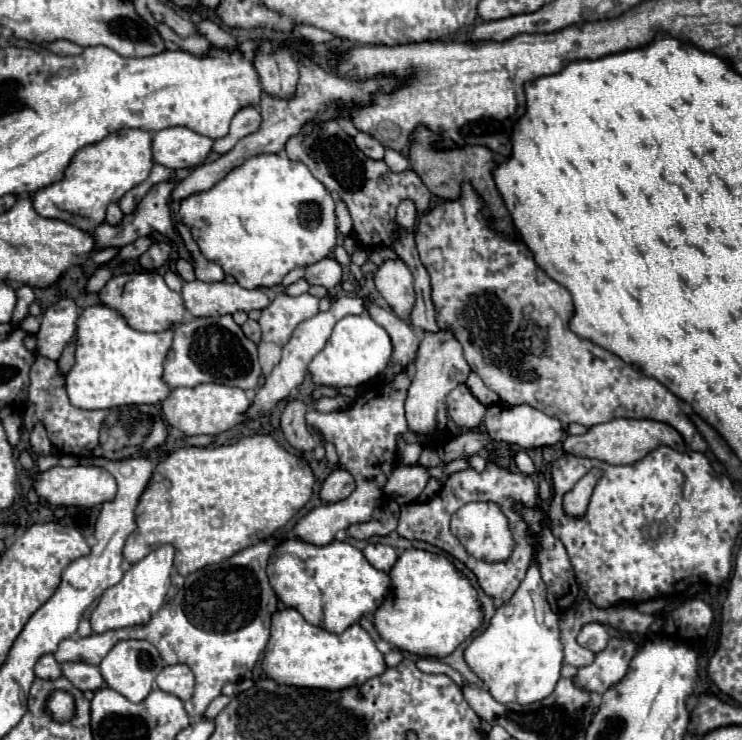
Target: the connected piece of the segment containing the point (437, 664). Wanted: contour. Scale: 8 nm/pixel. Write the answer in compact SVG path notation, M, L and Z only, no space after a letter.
M420 658L420 660L416 660L416 666L418 666L422 672L426 672L426 674L446 674L446 676L450 676L458 686L464 684L462 676L460 676L454 668L450 668L448 664L440 662L440 660L436 660L436 658Z

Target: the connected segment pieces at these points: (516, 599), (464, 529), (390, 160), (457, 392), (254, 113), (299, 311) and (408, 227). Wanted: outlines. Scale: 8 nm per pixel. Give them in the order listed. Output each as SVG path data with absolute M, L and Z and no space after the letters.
M538 564L528 568L514 596L496 610L486 630L464 650L470 670L486 682L490 694L504 704L532 704L550 696L560 678L562 656L558 616L550 610L546 600L546 586L540 578Z
M470 502L452 516L452 532L466 552L484 562L506 562L514 550L514 538L504 512L494 502Z
M386 150L384 162L388 164L388 168L392 172L404 172L404 170L408 170L408 160L400 152L396 152L396 150Z
M466 384L456 386L448 398L446 398L446 406L448 406L448 414L450 418L460 426L460 428L476 428L482 418L486 408L470 394L470 390L466 388Z
M244 106L236 112L236 116L232 118L232 124L230 124L230 132L224 136L224 138L218 138L214 142L214 152L216 154L224 154L228 152L240 138L252 134L258 130L260 126L260 112L254 108L254 106Z
M278 294L270 302L270 306L262 310L262 316L258 320L262 328L262 340L284 346L290 340L294 328L316 314L318 314L318 298L310 294L302 296Z
M404 200L398 206L398 212L396 212L396 228L398 230L406 230L406 232L414 232L414 224L416 224L416 208L414 208L414 202Z

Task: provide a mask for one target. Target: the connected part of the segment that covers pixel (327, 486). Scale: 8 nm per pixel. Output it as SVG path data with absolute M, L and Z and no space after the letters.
M334 470L320 486L320 500L324 502L340 502L350 496L350 492L356 488L354 478L346 470Z

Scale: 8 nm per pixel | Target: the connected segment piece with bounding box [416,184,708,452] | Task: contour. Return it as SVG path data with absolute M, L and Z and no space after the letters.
M464 184L460 200L444 202L424 214L416 230L418 254L432 278L432 300L438 310L438 326L452 328L464 346L464 356L470 370L476 372L482 382L500 396L502 402L512 406L530 404L544 414L558 418L562 424L578 422L590 428L616 418L650 418L676 428L688 450L706 452L708 444L698 434L690 418L680 410L678 398L666 386L640 374L622 358L590 340L576 336L570 330L568 318L574 314L574 304L568 290L546 276L546 272L534 262L534 256L526 244L510 242L494 232L480 208L480 196L470 184Z

